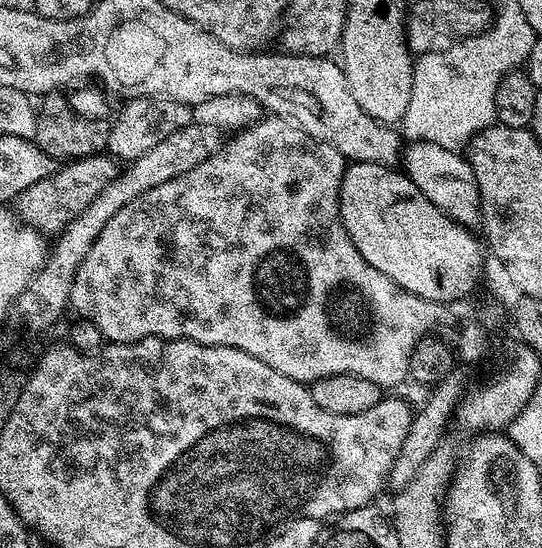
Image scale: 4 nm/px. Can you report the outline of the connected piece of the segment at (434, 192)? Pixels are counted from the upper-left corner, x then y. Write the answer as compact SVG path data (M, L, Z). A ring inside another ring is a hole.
M413 141L403 150L402 169L418 187L418 191L422 191L422 195L426 195L426 199L430 199L430 203L434 203L434 207L441 209L450 219L469 227L480 225L478 183L467 156L455 149L438 147L438 143Z

